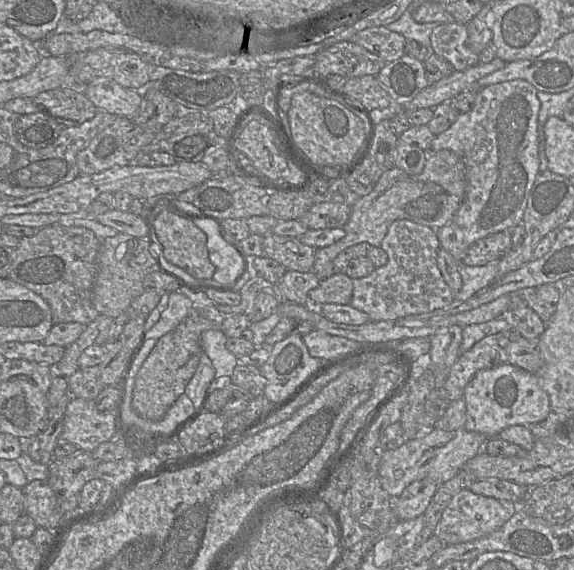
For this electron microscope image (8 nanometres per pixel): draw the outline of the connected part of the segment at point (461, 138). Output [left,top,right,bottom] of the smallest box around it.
[429,79,541,263]

